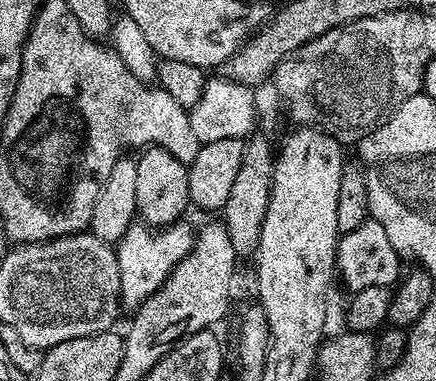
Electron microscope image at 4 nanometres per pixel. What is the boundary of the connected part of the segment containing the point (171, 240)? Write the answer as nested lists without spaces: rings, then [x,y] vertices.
[[[137,221],[115,244],[118,272],[121,277],[121,304],[125,308],[137,309],[143,305],[157,289],[172,276],[174,270],[187,255],[192,254],[196,245],[197,228],[187,221],[172,223],[169,227],[149,227],[143,221]]]

